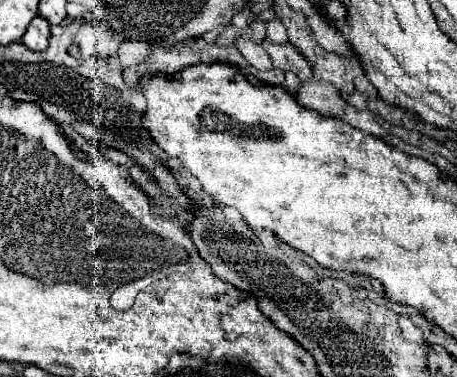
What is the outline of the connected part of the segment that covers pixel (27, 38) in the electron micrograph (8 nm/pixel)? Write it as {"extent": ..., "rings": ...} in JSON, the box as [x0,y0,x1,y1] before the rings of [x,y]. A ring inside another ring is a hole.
{"extent":[23,17,51,51],"rings":[[[35,17],[27,27],[27,33],[23,35],[23,43],[31,51],[45,51],[49,45],[49,37],[51,37],[49,23],[43,17]]]}

